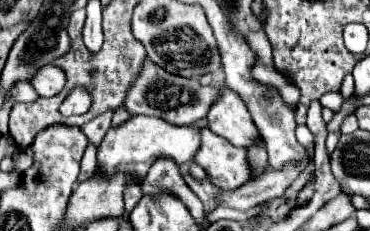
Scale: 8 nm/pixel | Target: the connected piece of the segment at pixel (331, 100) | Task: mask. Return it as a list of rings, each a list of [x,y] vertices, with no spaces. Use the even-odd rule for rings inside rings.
[[[327,92],[319,102],[321,102],[323,106],[327,106],[327,108],[331,108],[331,110],[337,112],[343,104],[343,96],[341,96],[341,92]]]

